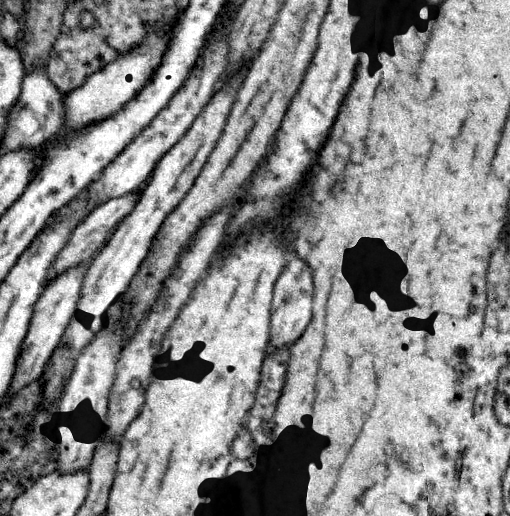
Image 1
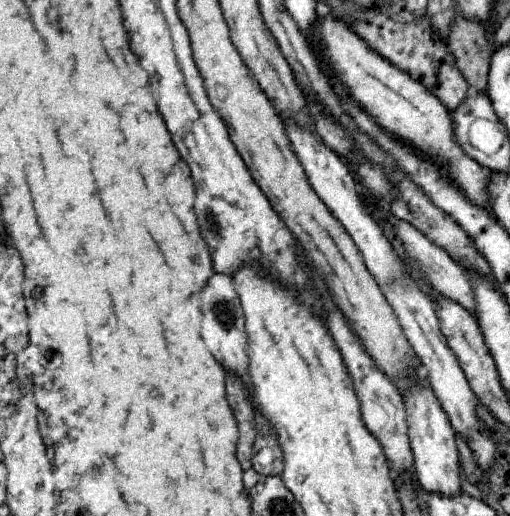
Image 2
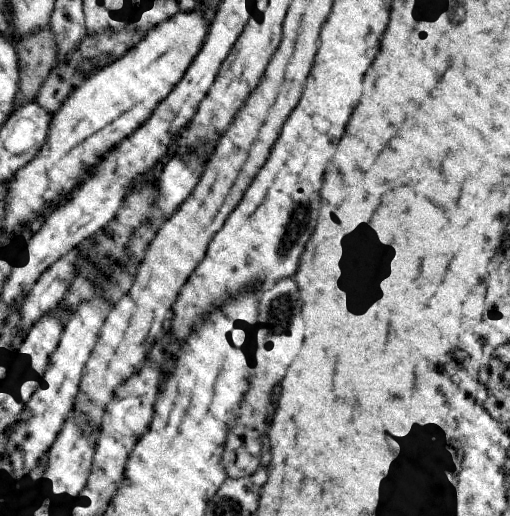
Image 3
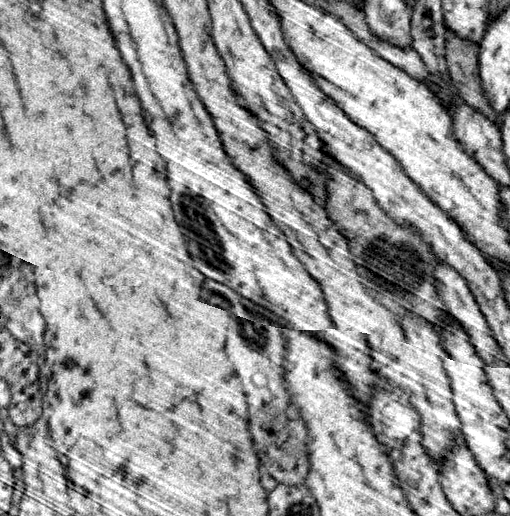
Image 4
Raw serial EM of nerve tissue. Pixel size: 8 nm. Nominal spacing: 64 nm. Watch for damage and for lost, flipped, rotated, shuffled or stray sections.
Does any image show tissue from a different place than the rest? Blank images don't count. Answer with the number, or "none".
none

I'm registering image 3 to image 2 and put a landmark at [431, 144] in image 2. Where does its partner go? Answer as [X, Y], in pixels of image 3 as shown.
[78, 144]

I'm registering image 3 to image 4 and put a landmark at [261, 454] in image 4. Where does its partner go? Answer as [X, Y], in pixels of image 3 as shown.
[264, 450]

